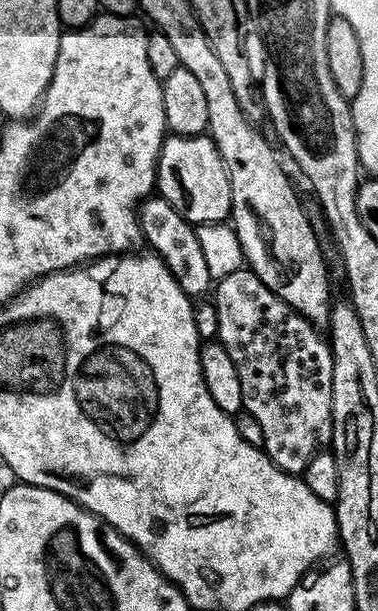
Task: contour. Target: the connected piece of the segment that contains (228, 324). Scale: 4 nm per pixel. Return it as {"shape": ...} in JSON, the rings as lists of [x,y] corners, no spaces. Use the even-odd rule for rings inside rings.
{"shape":[[[241,268],[219,279],[215,292],[216,334],[236,369],[243,409],[262,424],[262,449],[278,469],[303,475],[314,455],[332,441],[329,343],[317,327],[270,292],[251,269]]]}

